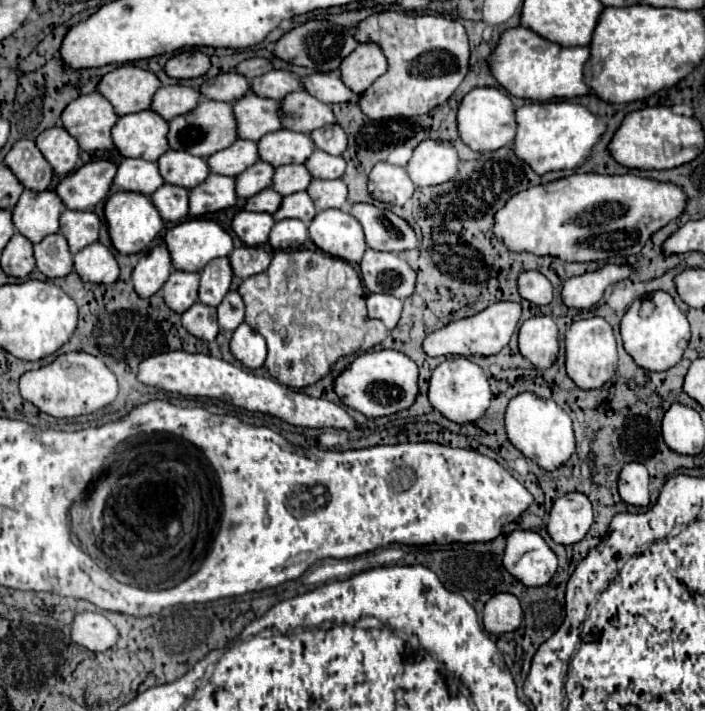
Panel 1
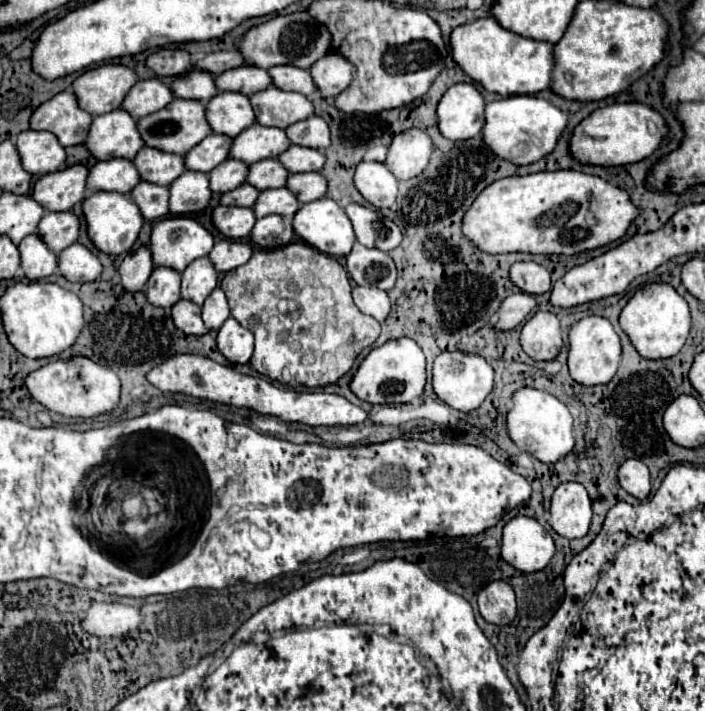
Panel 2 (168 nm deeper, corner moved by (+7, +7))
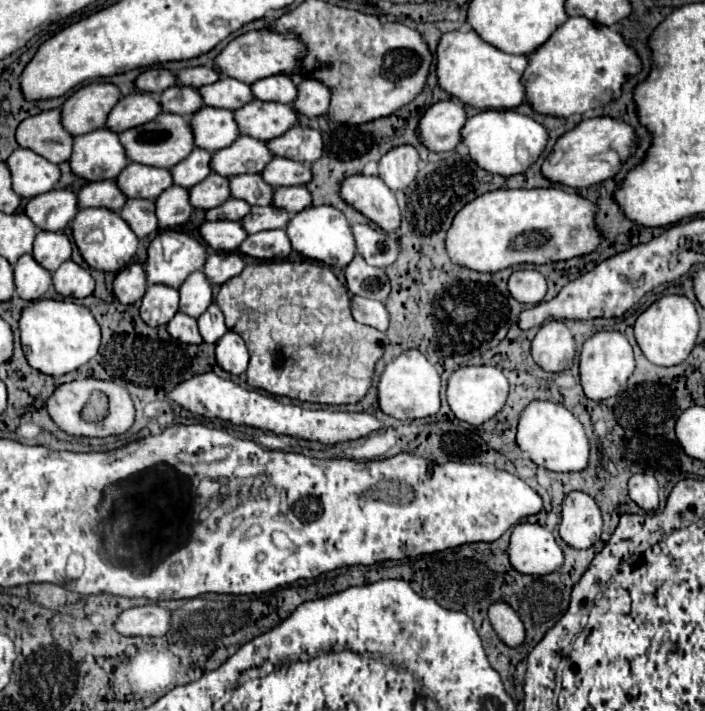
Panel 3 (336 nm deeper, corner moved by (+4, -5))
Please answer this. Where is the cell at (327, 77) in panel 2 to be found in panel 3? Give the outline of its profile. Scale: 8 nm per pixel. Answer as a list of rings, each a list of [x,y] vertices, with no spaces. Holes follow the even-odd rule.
[[[304,78],[300,84],[300,96],[294,102],[294,108],[304,114],[304,116],[322,116],[328,112],[330,106],[330,98],[332,98],[332,90],[316,80],[316,78]]]

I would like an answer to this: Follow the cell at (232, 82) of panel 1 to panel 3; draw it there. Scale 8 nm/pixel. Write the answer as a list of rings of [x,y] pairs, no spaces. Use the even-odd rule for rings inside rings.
[[[176,84],[162,92],[160,104],[164,112],[180,112],[180,116],[192,116],[204,106],[204,100],[196,88]]]

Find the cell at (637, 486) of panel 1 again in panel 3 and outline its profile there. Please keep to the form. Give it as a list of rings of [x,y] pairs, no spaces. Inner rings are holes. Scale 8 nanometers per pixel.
[[[634,474],[628,480],[630,498],[642,510],[656,510],[658,508],[658,484],[650,474]]]

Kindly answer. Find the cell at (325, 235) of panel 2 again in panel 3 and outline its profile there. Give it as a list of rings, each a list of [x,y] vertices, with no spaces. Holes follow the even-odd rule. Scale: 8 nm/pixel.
[[[332,206],[304,208],[304,212],[298,212],[296,216],[290,218],[286,232],[288,232],[288,238],[296,252],[304,254],[306,258],[324,262],[328,266],[346,268],[356,254],[356,242],[352,236],[352,228],[350,228],[348,220],[344,218],[344,214]]]

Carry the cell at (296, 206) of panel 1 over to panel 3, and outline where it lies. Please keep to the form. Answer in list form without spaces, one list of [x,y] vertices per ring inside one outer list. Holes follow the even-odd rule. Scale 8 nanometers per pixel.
[[[252,206],[252,212],[244,216],[242,224],[248,234],[256,234],[262,230],[274,230],[274,228],[286,228],[290,220],[290,214],[276,206]]]

